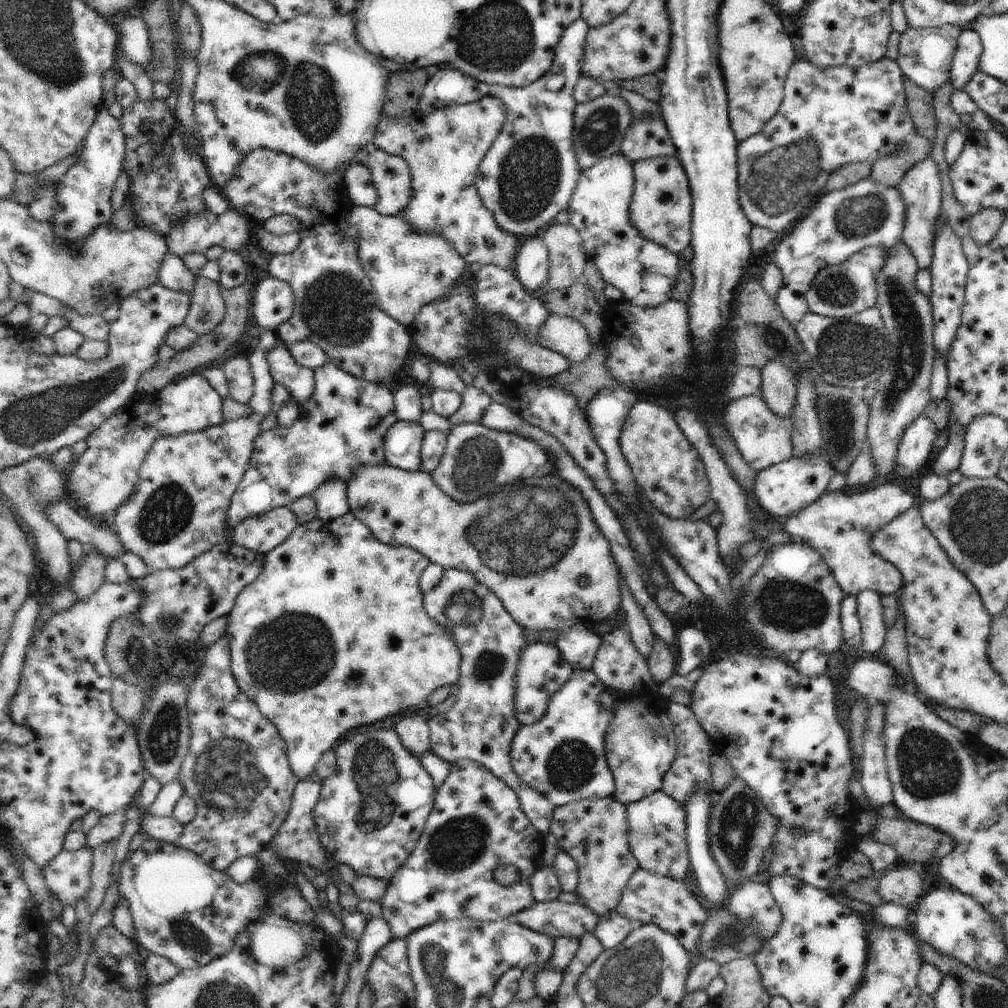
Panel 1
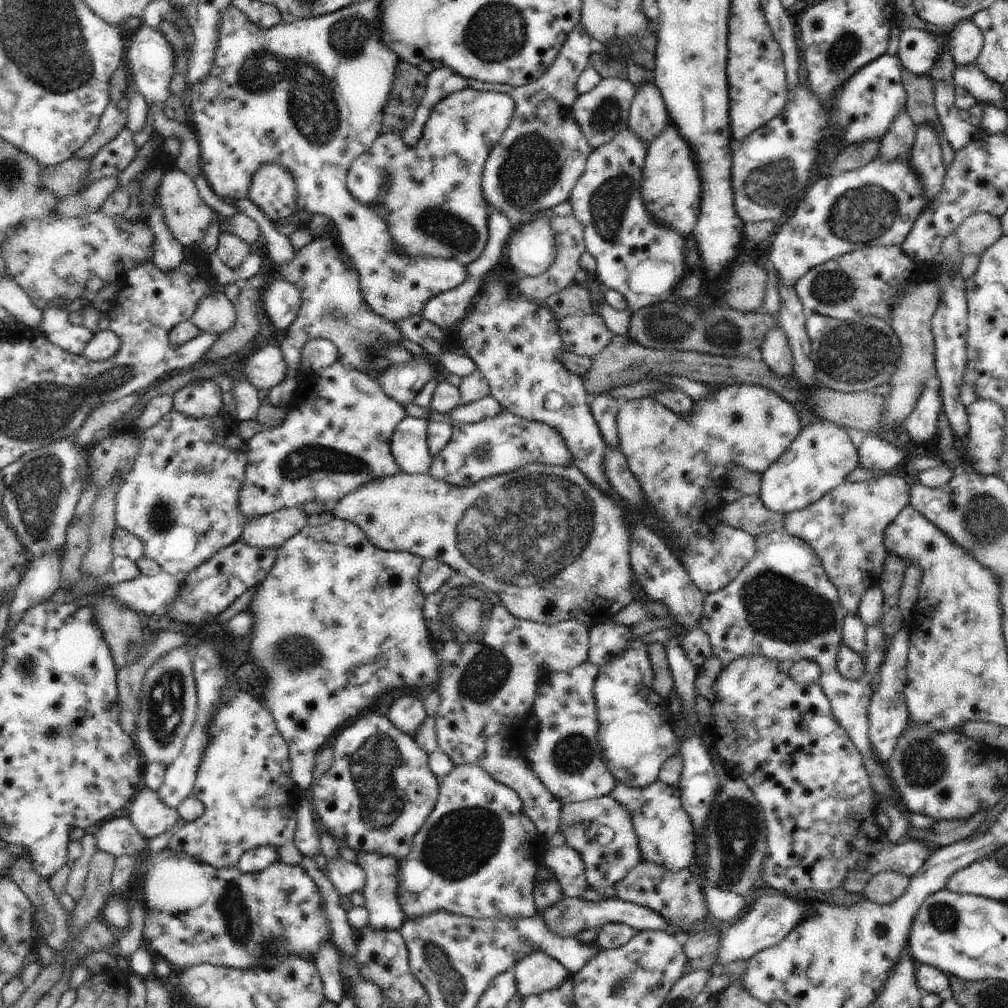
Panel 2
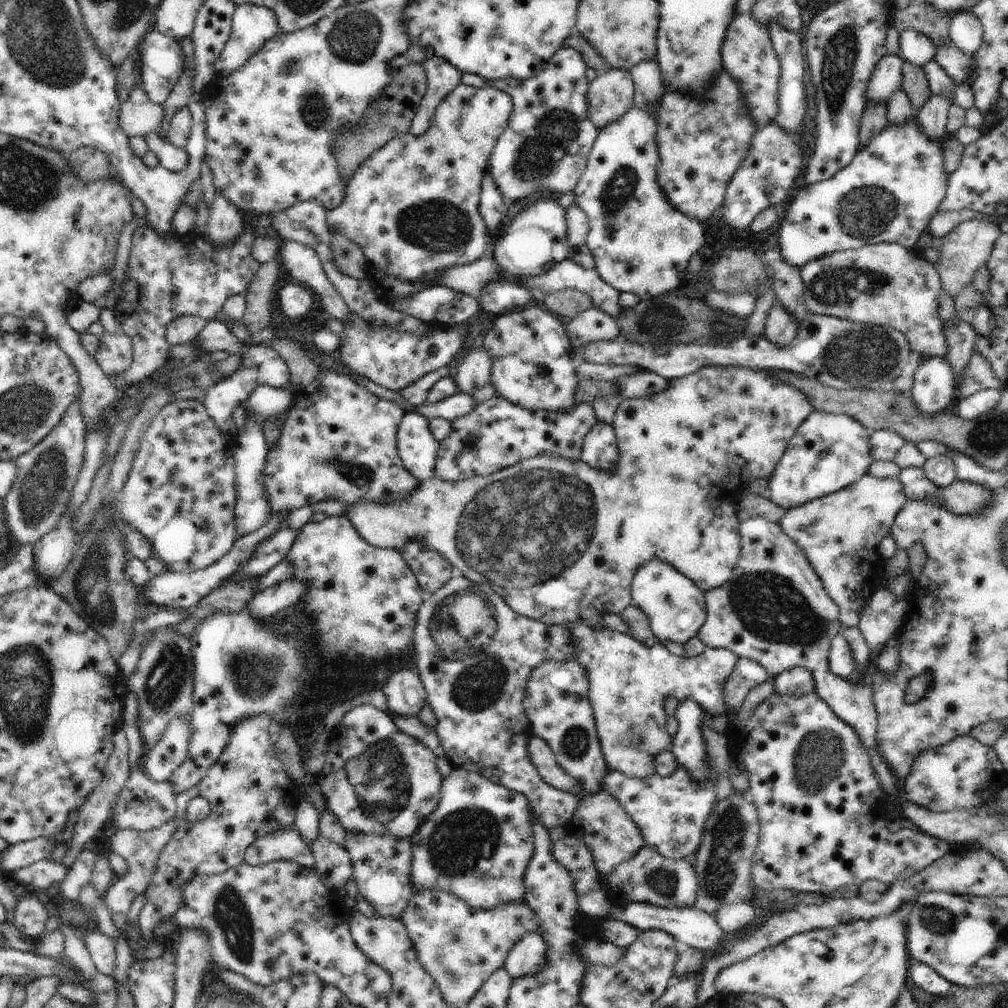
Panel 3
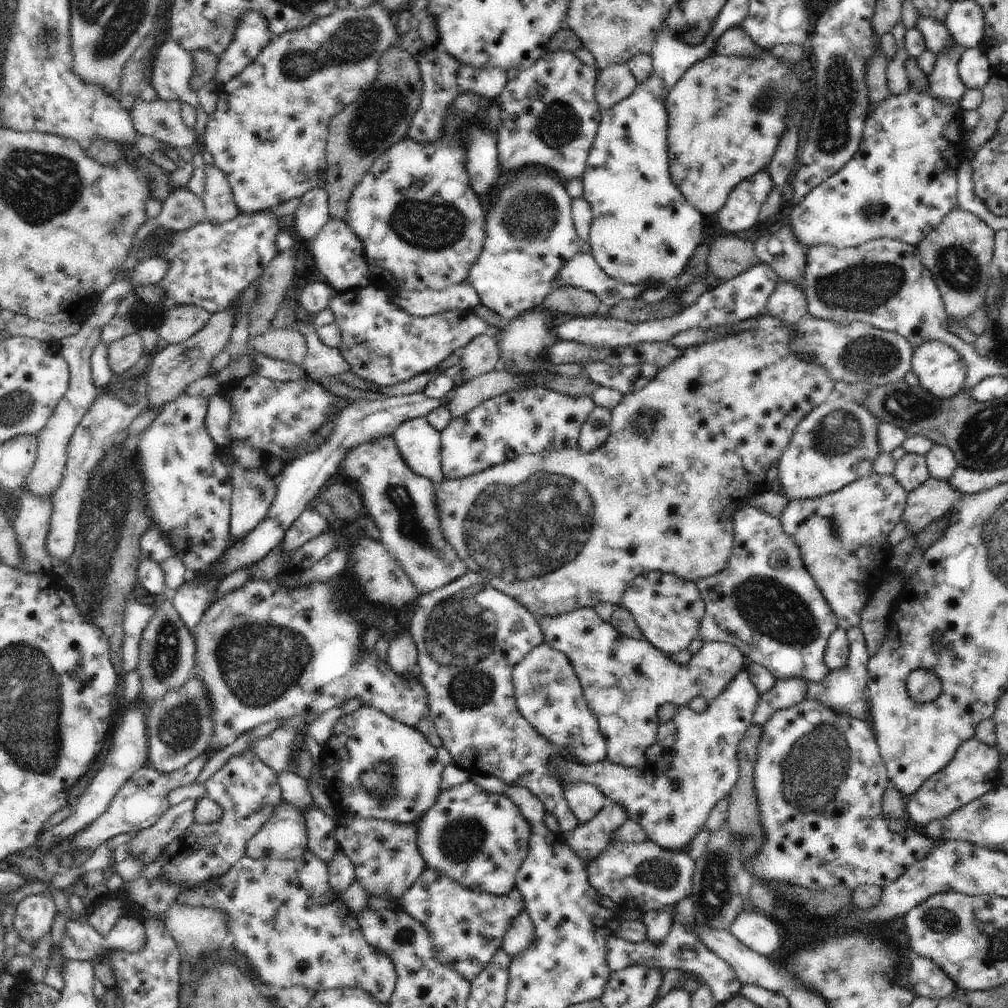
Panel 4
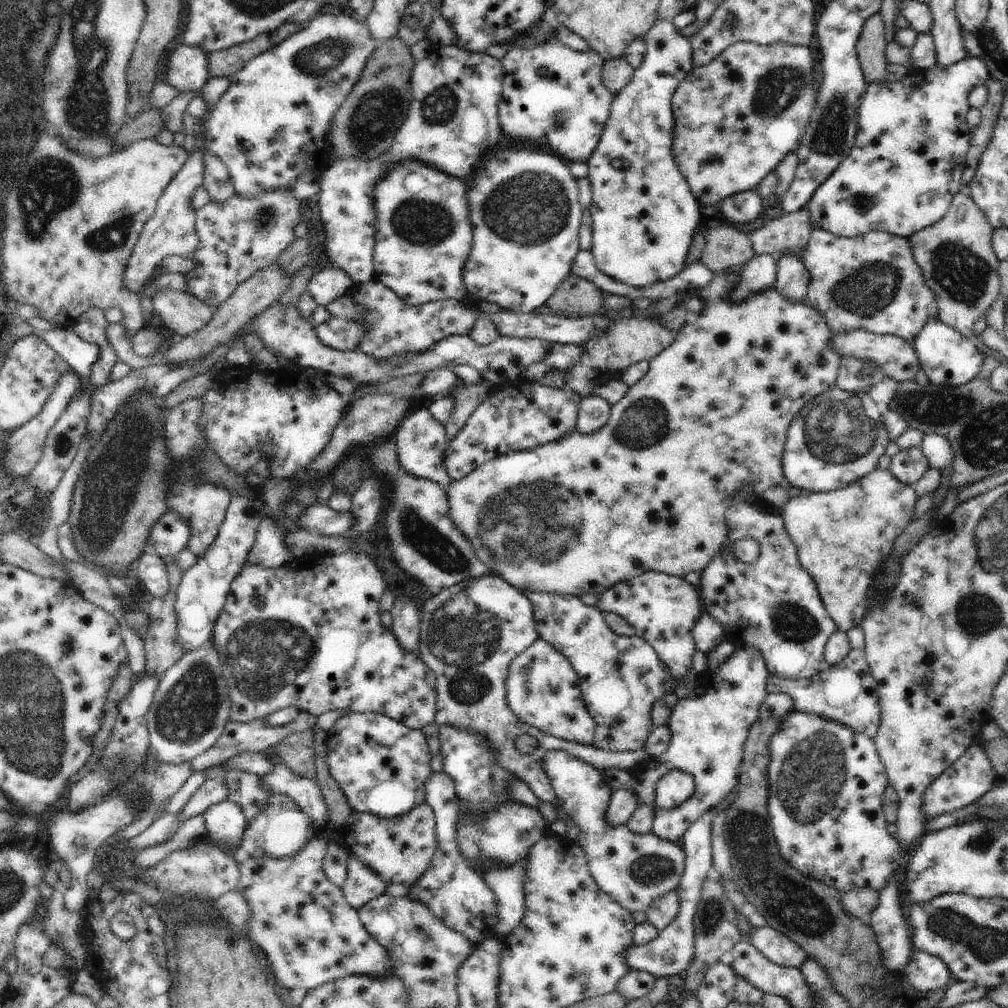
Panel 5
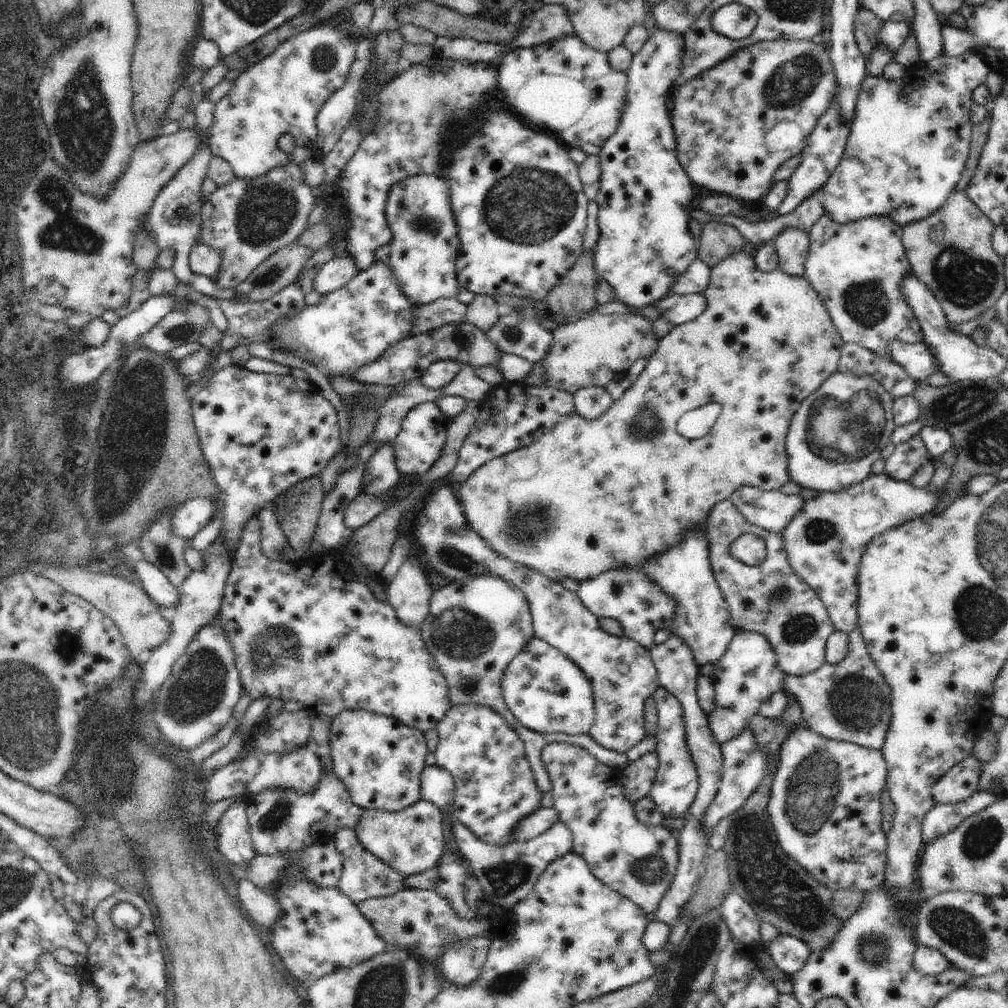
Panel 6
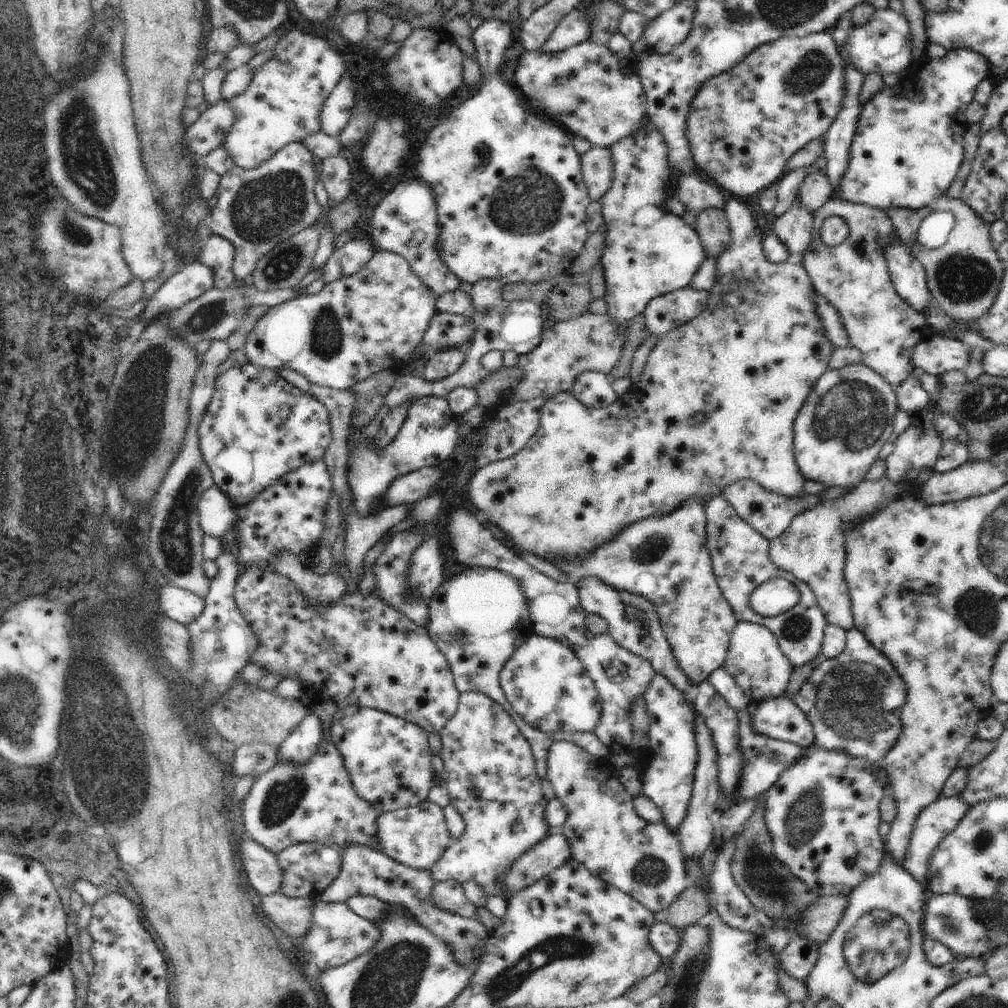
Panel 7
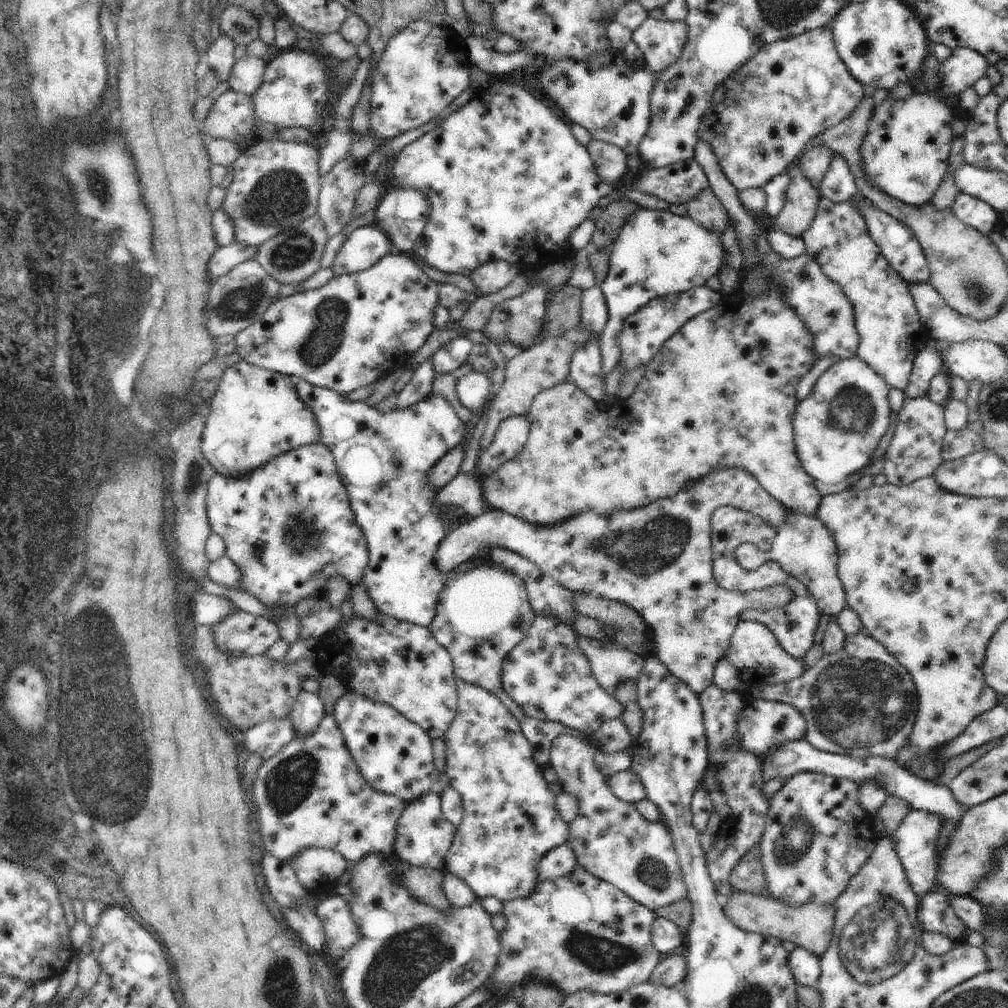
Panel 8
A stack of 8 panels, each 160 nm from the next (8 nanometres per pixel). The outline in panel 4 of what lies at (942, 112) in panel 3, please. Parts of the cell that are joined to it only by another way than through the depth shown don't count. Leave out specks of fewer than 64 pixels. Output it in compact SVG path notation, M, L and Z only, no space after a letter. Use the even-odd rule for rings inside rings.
M960 45L937 55L936 66L929 74L929 94L945 105L958 103L967 86L959 77L957 69L961 54L966 49Z

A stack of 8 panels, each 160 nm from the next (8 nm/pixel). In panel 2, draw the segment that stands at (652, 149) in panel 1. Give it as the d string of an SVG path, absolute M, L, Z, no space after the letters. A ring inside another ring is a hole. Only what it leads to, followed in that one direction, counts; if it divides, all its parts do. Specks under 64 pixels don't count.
M646 82L640 85L631 105L627 128L649 146L662 130L666 130L668 118L668 110L656 84Z

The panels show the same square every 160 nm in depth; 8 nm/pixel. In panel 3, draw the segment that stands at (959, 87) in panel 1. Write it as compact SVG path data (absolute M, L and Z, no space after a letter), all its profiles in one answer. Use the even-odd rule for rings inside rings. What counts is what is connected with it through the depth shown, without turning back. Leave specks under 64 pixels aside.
M960 11L951 18L949 35L952 44L972 56L982 46L983 26L971 11Z

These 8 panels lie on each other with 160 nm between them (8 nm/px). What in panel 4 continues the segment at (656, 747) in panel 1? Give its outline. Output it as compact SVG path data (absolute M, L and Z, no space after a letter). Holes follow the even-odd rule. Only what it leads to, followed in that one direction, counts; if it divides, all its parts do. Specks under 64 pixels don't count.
M581 608L557 617L538 618L545 636L545 642L553 649L566 654L578 675L583 695L589 709L599 722L599 729L606 739L607 759L617 765L631 769L643 769L647 772L650 762L645 757L646 750L657 742L660 728L658 718L659 706L674 703L678 707L688 707L688 703L696 697L712 702L734 677L746 666L746 658L739 648L733 644L714 641L704 643L702 648L692 655L684 665L677 663L674 657L668 657L650 642L639 641L618 632L609 622L605 622L593 608Z

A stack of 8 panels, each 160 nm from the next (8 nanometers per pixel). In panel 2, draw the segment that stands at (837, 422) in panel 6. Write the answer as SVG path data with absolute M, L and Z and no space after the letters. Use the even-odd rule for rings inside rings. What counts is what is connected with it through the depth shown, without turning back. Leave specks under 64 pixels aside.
M824 419L814 420L800 430L789 449L761 474L758 495L766 508L785 515L806 508L846 482L846 476L860 464L858 449L845 428L827 427Z

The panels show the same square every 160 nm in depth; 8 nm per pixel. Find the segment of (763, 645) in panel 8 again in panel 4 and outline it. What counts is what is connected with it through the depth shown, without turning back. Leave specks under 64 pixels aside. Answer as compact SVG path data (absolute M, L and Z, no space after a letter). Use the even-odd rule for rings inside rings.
M742 670L734 680L712 701L703 713L696 713L690 707L679 707L672 721L678 731L676 742L667 752L647 768L631 769L614 764L607 758L593 765L567 761L560 755L552 755L547 762L550 774L560 784L590 783L597 786L608 802L624 807L630 820L637 822L648 835L648 840L669 851L682 851L689 842L705 828L710 812L722 798L730 794L739 777L737 754L738 743L744 738L746 730L752 725L753 714L761 694L750 682L749 674Z

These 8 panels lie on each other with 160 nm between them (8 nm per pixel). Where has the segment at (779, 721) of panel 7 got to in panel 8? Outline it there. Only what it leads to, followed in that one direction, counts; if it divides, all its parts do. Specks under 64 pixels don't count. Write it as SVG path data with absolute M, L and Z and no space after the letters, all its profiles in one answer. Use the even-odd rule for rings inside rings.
M754 700L752 706L745 706L738 721L738 736L741 749L754 753L760 760L782 743L804 739L807 722L802 713L790 703Z

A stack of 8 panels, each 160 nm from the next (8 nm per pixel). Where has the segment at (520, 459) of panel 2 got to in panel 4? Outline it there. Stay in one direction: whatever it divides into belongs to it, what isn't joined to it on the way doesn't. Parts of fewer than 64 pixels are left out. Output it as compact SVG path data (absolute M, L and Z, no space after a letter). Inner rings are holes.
M526 387L488 399L475 406L468 414L452 419L441 432L441 469L446 479L461 479L502 464L517 456L530 453L559 451L579 446L579 434L584 421L594 410L592 397L569 397L546 387Z

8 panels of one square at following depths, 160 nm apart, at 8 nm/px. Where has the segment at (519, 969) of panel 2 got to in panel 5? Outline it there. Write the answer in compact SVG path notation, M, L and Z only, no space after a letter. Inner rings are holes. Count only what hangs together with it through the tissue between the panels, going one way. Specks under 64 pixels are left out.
M525 860L514 866L501 865L490 869L482 875L486 884L494 891L498 899L498 920L495 927L497 936L505 939L517 926L520 926L526 914L525 892Z

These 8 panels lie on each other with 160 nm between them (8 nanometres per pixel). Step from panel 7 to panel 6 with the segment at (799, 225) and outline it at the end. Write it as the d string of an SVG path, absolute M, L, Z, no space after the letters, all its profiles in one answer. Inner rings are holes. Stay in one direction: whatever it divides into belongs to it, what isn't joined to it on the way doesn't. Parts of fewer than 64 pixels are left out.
M789 227L773 243L779 256L779 269L793 277L804 277L810 246L809 233Z

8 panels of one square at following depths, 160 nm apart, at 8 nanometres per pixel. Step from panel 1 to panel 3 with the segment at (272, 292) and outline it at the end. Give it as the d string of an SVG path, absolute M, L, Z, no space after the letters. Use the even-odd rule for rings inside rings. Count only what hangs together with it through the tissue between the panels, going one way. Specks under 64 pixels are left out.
M298 283L284 285L277 294L280 310L288 318L296 318L312 312L318 300L312 289Z

